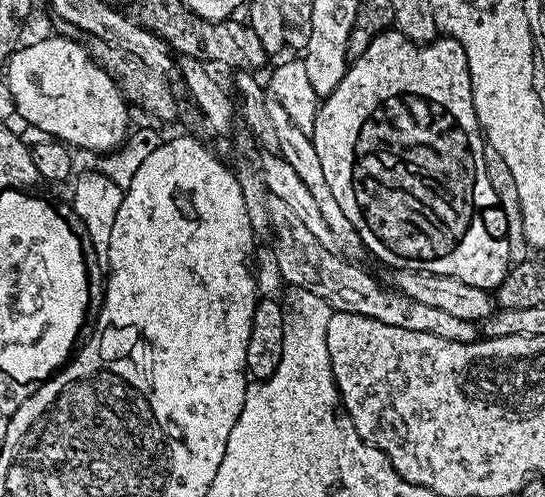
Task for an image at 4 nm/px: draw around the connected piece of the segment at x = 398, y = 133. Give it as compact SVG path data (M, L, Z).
M396 30L380 33L364 50L364 54L353 57L347 67L344 78L340 78L340 86L332 90L319 103L318 113L312 139L316 146L316 154L320 154L320 162L324 165L324 179L328 182L336 202L340 202L340 210L352 222L357 232L361 247L366 247L378 260L383 260L392 270L407 268L413 272L431 272L452 278L460 278L460 282L468 282L468 286L497 289L504 282L507 272L512 265L509 260L509 244L506 237L508 222L505 221L504 210L498 204L498 198L492 185L488 182L485 170L484 154L487 143L472 102L472 82L468 70L468 58L464 54L464 46L450 36L443 35L435 38L429 44L413 44L412 41Z

